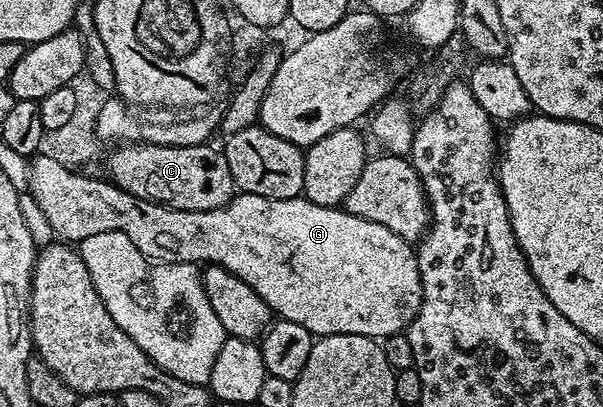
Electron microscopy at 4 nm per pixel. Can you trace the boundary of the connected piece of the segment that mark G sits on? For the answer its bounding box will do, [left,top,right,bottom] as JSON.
[27,154,423,341]

